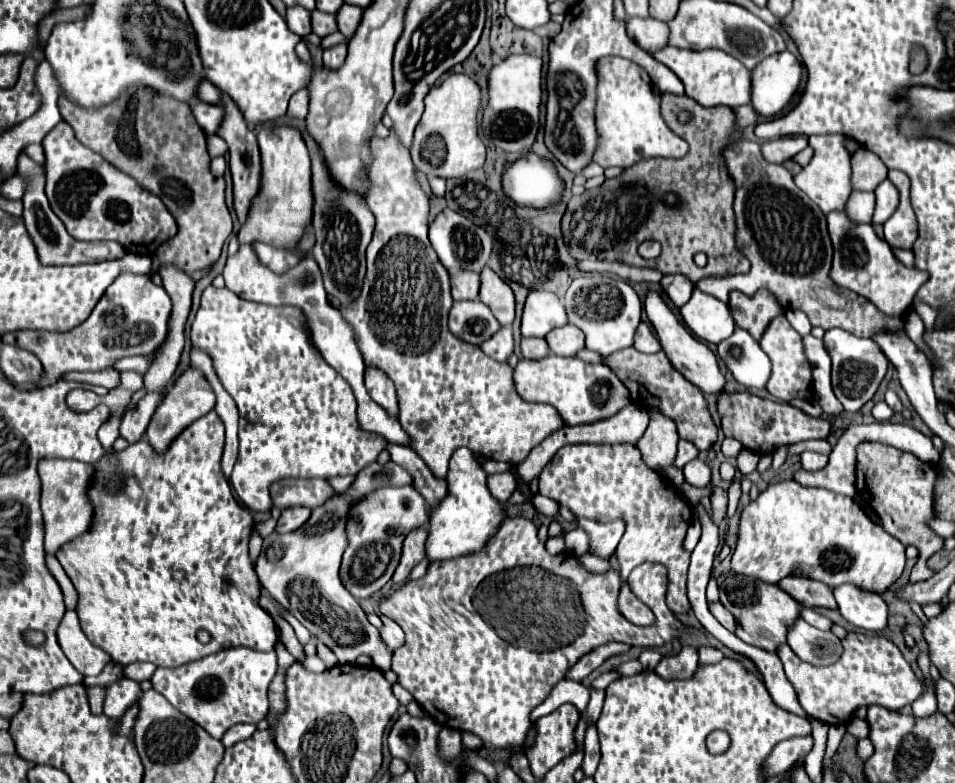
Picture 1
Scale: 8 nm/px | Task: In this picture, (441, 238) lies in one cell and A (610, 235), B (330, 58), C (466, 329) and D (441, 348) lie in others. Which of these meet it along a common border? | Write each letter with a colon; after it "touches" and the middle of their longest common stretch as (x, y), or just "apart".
A: apart
B: apart
C: apart
D: touches (435, 251)

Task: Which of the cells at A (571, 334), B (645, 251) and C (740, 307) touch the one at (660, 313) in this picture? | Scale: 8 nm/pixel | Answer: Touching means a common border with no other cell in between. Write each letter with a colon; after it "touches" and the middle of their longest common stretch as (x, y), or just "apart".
A: apart
B: apart
C: apart

